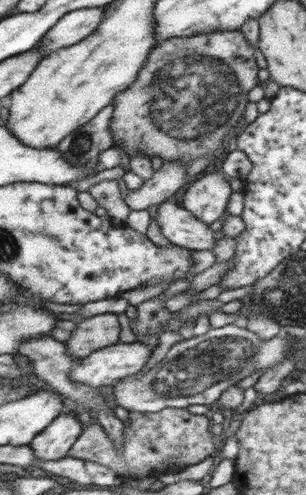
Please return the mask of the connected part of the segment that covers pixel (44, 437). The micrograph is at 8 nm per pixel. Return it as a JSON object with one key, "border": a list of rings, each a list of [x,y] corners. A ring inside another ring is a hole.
{"border":[[[59,414],[28,445],[37,462],[58,460],[69,453],[81,432],[81,424],[74,414]]]}

